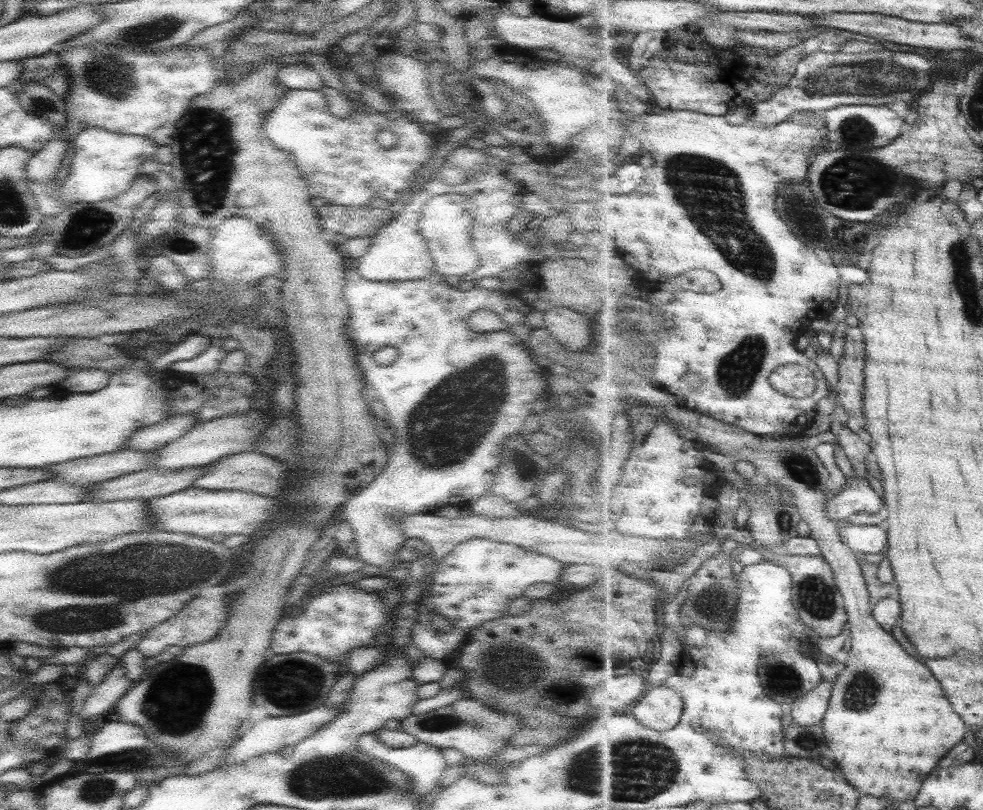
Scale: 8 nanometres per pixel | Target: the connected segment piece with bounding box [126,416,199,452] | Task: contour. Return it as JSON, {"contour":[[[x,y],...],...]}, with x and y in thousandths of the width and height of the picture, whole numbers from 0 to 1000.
{"contour":[[[173,514],[163,522],[142,530],[138,537],[134,537],[128,544],[128,551],[132,556],[138,554],[146,558],[161,556],[181,543],[201,523],[197,514]]]}

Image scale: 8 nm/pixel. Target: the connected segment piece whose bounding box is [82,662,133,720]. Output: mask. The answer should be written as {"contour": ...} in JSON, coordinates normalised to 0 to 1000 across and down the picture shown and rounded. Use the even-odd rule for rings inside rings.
{"contour":[[[118,817],[108,838],[87,860],[84,889],[92,889],[94,884],[103,881],[116,881],[119,867],[134,847],[135,844],[132,844],[132,840],[128,837],[126,819]]]}

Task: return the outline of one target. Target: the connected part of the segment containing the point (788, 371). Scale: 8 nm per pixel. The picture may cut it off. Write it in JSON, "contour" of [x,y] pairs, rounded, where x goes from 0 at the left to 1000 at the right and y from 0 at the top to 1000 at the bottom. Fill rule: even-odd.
{"contour":[[[815,449],[791,452],[783,472],[792,484],[810,493],[826,490],[831,484],[831,464],[825,454]]]}

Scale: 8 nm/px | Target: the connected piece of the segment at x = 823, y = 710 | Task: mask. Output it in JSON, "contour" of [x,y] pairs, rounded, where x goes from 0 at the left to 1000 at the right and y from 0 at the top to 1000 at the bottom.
{"contour":[[[838,841],[828,849],[828,854],[815,859],[806,870],[808,893],[816,896],[836,895],[845,870],[847,852],[848,848]]]}

